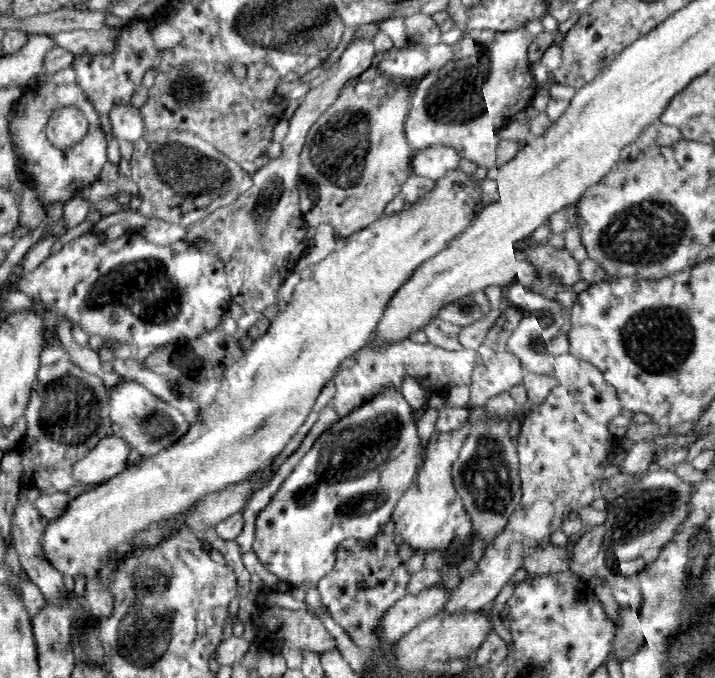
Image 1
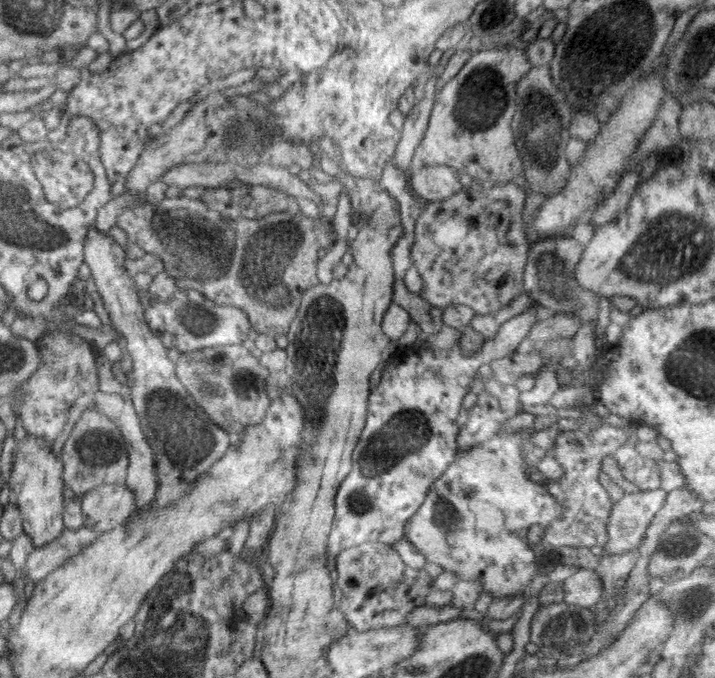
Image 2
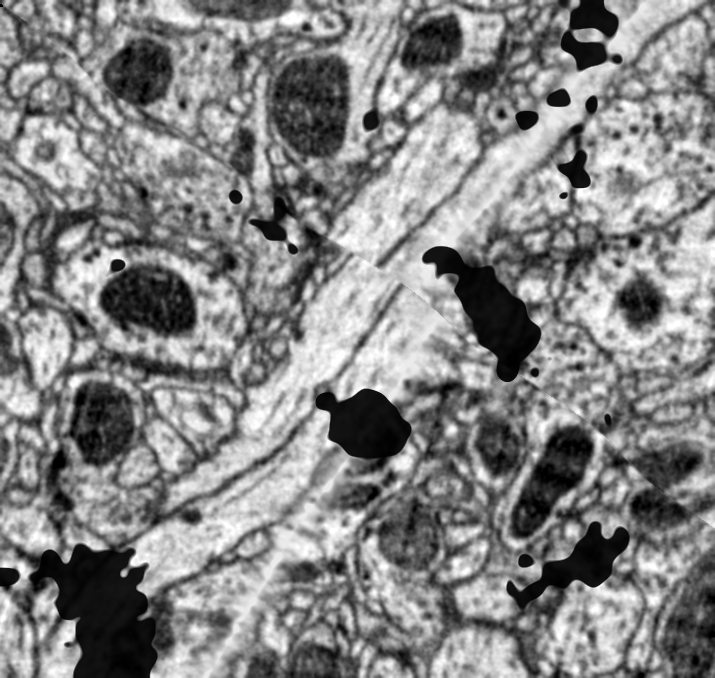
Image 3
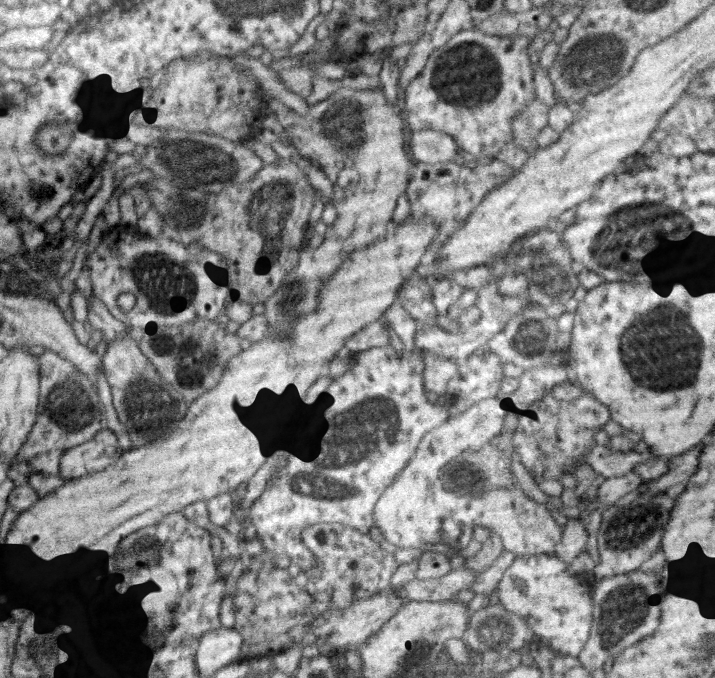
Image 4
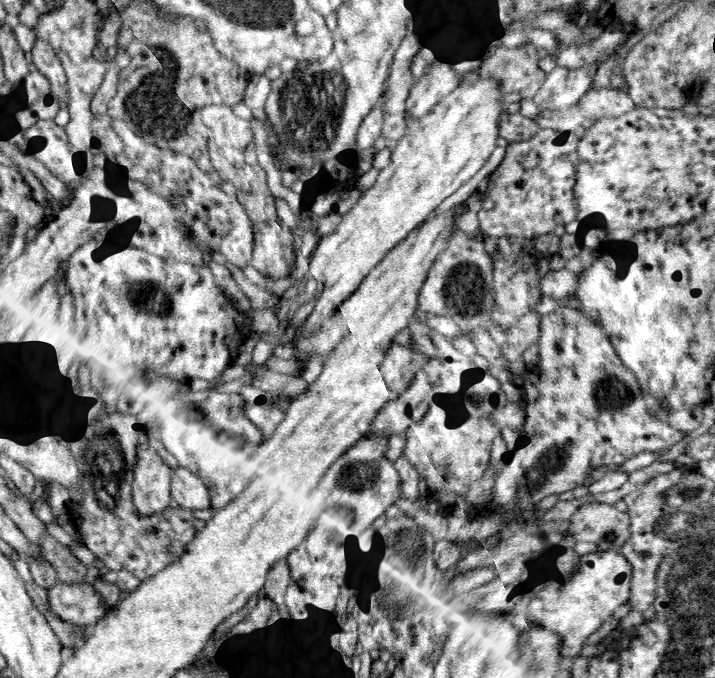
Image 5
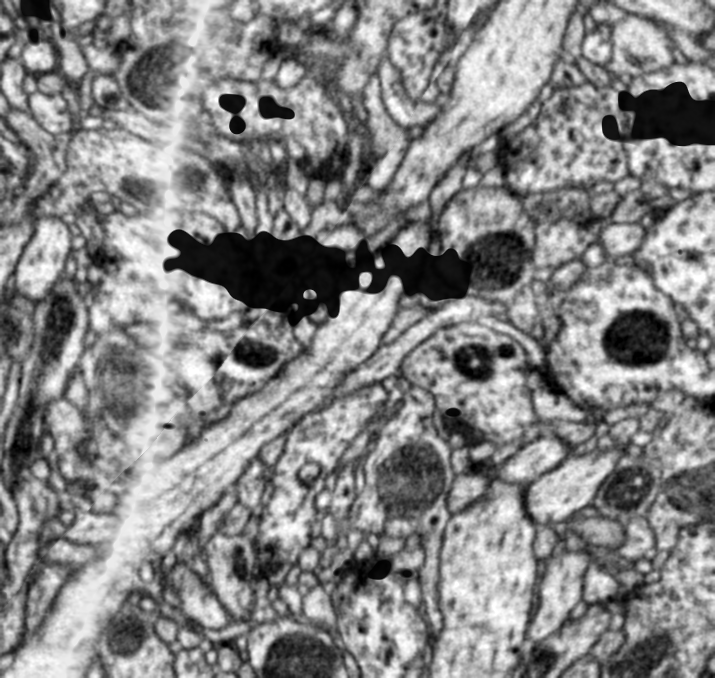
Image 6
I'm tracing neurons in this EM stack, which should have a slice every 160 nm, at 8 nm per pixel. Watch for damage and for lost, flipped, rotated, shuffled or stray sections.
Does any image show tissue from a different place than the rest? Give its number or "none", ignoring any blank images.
none

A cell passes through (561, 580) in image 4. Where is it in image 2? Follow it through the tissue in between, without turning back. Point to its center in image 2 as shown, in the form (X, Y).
(584, 589)

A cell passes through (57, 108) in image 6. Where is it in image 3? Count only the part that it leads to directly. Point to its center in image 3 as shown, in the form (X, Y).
(69, 169)

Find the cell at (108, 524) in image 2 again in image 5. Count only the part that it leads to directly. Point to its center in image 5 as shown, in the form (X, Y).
(151, 488)

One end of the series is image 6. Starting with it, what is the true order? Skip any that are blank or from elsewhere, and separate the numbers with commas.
6, 5, 3, 1, 4, 2

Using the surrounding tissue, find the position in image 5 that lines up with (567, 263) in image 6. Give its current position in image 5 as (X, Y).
(533, 301)

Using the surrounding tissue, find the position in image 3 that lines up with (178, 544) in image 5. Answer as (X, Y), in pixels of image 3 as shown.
(157, 511)

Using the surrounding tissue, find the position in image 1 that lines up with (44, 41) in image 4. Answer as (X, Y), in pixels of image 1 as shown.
(55, 40)

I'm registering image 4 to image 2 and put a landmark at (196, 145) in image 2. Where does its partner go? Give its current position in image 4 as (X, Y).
(180, 110)

